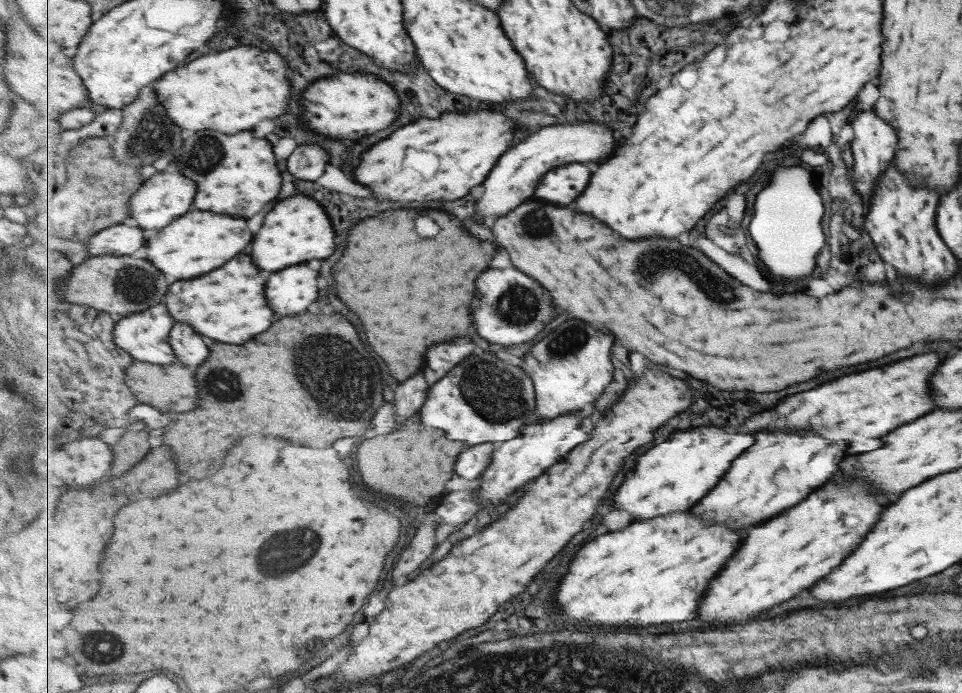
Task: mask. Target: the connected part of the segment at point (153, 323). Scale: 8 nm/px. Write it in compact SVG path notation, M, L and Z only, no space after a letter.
M166 304L153 306L150 310L134 313L128 317L120 318L115 328L116 341L122 348L126 349L136 361L148 362L158 365L172 365L179 362L176 349L171 343L172 328L176 326L174 318L168 312Z

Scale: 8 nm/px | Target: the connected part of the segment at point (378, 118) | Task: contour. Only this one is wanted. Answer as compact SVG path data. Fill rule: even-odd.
M342 74L334 78L322 78L316 80L306 92L304 92L304 120L312 130L318 134L328 134L330 138L364 138L372 136L380 130L390 128L402 108L402 100L398 96L396 88L388 84L386 80L366 74L366 76L354 76L354 74Z

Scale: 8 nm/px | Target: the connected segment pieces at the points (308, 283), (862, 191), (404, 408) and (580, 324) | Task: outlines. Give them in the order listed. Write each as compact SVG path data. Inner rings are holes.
M294 266L286 272L276 272L270 278L268 300L278 314L306 312L320 298L318 272L306 266Z
M861 110L852 120L851 126L854 130L854 140L850 141L854 166L852 165L853 185L856 192L863 198L863 204L868 209L871 196L874 194L875 186L880 175L888 168L888 162L894 158L896 152L896 134L890 130L888 124L878 120L878 116L872 110Z
M423 373L409 378L405 382L400 382L395 391L393 401L393 404L396 406L398 425L406 422L408 418L416 416L424 408L431 386L432 384L427 381Z
M568 320L562 326L558 327L556 332L552 332L546 342L538 342L532 352L526 356L526 362L523 362L523 369L534 379L537 388L537 417L534 422L545 420L545 418L559 418L563 414L579 412L584 410L588 404L594 404L606 388L614 381L614 372L616 364L612 358L612 346L616 344L616 336L608 332L600 332L592 324L584 320Z

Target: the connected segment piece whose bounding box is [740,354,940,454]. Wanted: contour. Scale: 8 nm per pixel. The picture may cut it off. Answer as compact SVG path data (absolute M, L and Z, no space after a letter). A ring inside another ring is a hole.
M922 354L908 360L900 360L896 364L888 364L876 370L842 376L834 382L822 384L810 392L802 392L790 396L788 402L750 418L740 432L756 434L762 430L812 430L822 432L822 436L830 436L830 440L844 440L846 452L866 452L874 448L878 438L890 434L894 428L908 424L926 412L930 412L928 398L928 378L938 368L940 358L936 354ZM862 446L862 450L860 450ZM870 446L870 448L868 448Z

